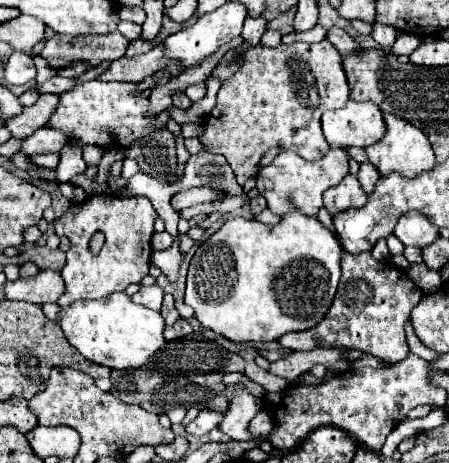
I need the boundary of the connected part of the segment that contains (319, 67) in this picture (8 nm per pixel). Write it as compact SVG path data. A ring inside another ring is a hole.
M328 39L320 43L292 43L292 45L280 45L276 49L268 47L254 47L248 51L248 57L244 59L242 69L232 75L232 79L226 79L218 91L218 103L210 113L208 125L204 125L204 135L200 141L204 143L206 151L220 153L228 159L230 167L238 175L238 183L244 185L250 177L256 177L260 159L272 149L292 149L306 161L322 159L328 153L328 143L322 135L320 117L328 109L344 107L350 99L348 81L342 67L342 55L338 55L336 47Z

